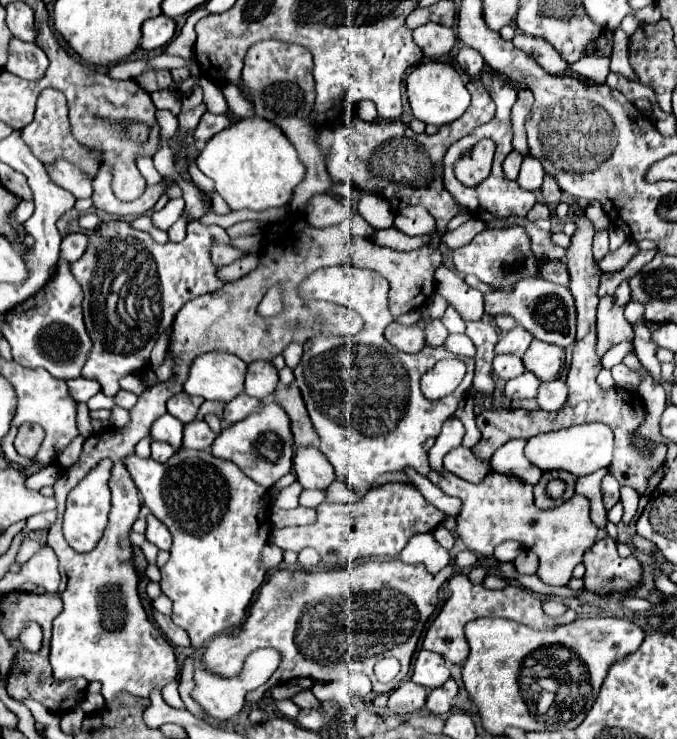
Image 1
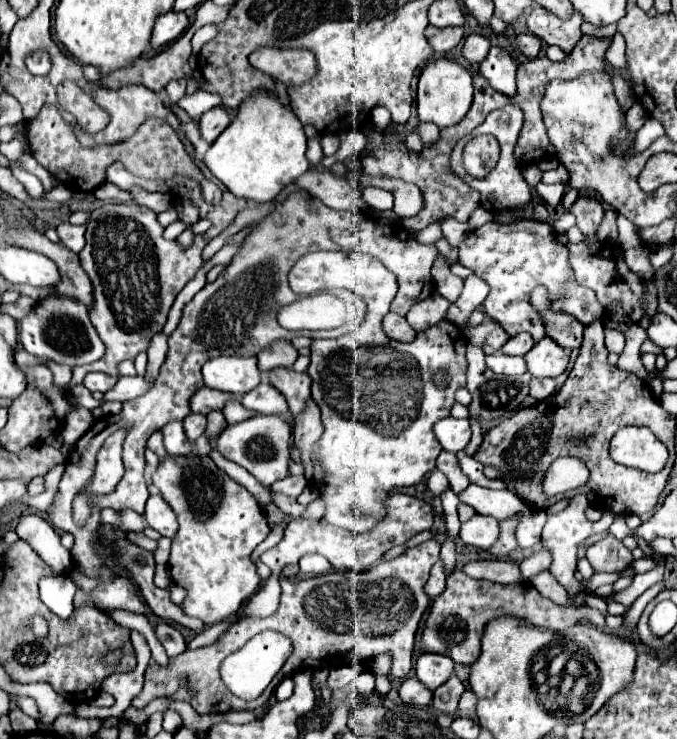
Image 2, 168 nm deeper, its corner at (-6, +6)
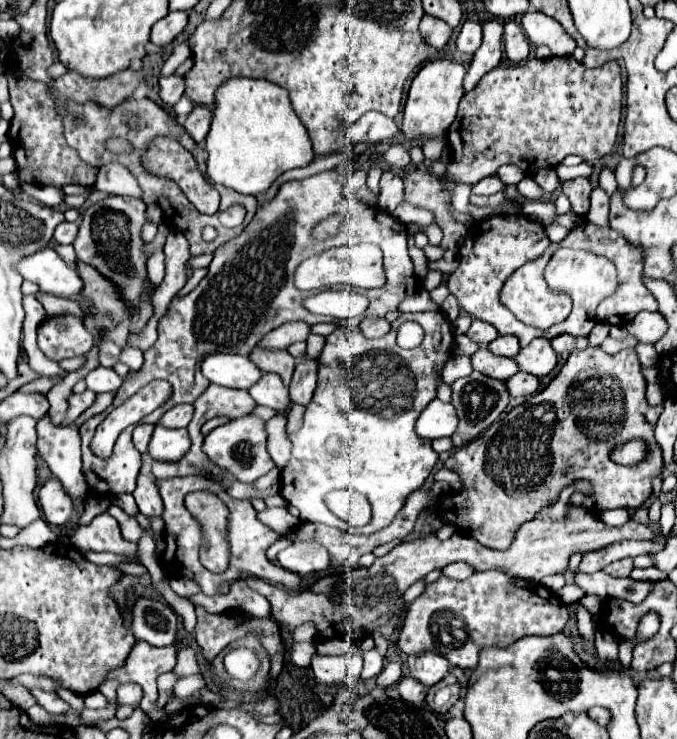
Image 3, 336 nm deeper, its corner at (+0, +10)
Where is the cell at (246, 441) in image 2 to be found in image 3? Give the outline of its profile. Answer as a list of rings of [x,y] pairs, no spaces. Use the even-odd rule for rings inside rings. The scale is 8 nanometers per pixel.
[[[243,416],[239,420],[231,420],[231,422],[215,428],[215,430],[211,430],[205,436],[203,452],[207,454],[207,458],[215,466],[231,472],[239,482],[251,484],[257,478],[261,478],[263,474],[267,474],[271,468],[275,468],[275,462],[271,460],[265,444],[267,444],[265,422],[257,416]]]

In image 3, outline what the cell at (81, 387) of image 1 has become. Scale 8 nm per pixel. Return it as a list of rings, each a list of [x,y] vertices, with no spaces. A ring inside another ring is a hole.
[[[97,366],[95,370],[91,370],[85,376],[85,382],[87,382],[89,390],[99,394],[99,392],[115,392],[115,390],[119,390],[119,386],[123,384],[123,378],[117,376],[113,368]]]

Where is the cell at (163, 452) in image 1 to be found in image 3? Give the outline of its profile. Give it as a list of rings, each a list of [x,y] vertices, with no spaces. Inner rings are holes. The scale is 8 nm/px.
[[[137,424],[135,430],[133,430],[133,444],[135,444],[135,448],[141,454],[147,452],[147,446],[149,446],[149,440],[151,440],[151,434],[153,434],[153,428],[155,428],[155,424]]]

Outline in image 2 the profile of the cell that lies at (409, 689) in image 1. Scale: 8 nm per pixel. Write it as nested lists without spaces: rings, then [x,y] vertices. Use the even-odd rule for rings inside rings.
[[[407,678],[403,680],[403,684],[399,686],[399,696],[403,702],[413,704],[413,706],[427,706],[433,698],[433,692],[429,688],[425,688],[417,678]]]

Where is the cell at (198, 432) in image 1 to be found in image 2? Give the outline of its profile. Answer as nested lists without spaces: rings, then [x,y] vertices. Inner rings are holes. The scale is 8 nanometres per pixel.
[[[189,414],[183,420],[183,428],[189,440],[197,440],[199,436],[205,436],[207,430],[207,418],[203,414]]]

